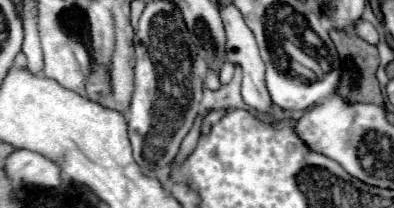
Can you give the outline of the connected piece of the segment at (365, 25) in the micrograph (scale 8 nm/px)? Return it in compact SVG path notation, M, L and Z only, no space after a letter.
M360 19L360 23L356 23L356 33L358 33L364 41L368 41L370 45L376 45L376 43L378 43L378 33L376 33L374 25L368 23L368 21L364 21L364 19Z

